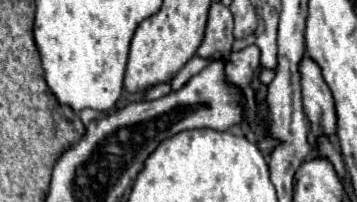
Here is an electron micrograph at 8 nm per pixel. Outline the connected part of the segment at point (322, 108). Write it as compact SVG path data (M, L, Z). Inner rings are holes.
M304 53L300 61L300 85L302 85L302 103L304 115L310 119L308 141L314 147L320 135L334 137L336 133L336 109L328 85L322 79L320 67Z

